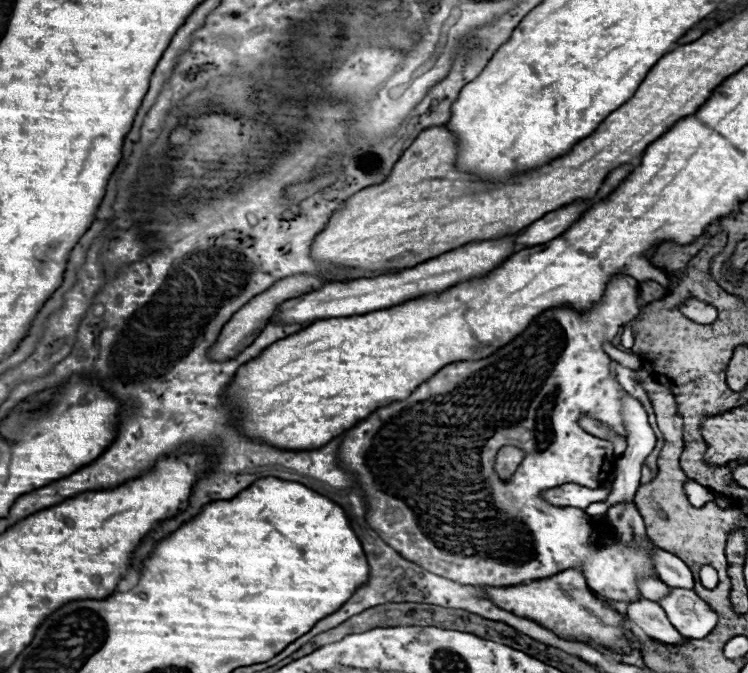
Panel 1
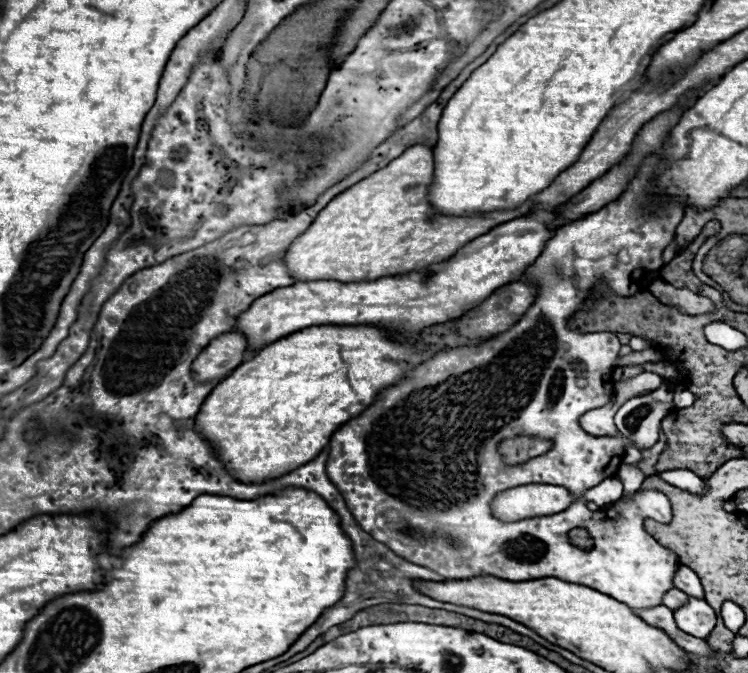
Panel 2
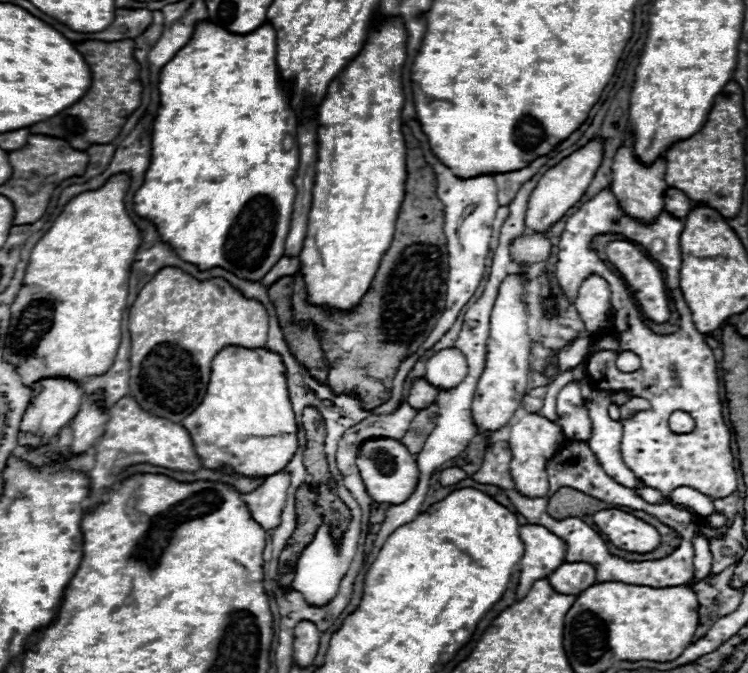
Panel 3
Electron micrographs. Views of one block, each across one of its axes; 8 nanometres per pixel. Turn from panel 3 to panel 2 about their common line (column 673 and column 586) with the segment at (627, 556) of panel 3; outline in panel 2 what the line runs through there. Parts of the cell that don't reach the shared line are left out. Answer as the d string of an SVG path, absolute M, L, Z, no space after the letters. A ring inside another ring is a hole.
M574 528L568 532L568 538L570 538L570 544L580 548L580 550L590 550L594 546L594 540L592 536L588 534L588 530L584 528Z

